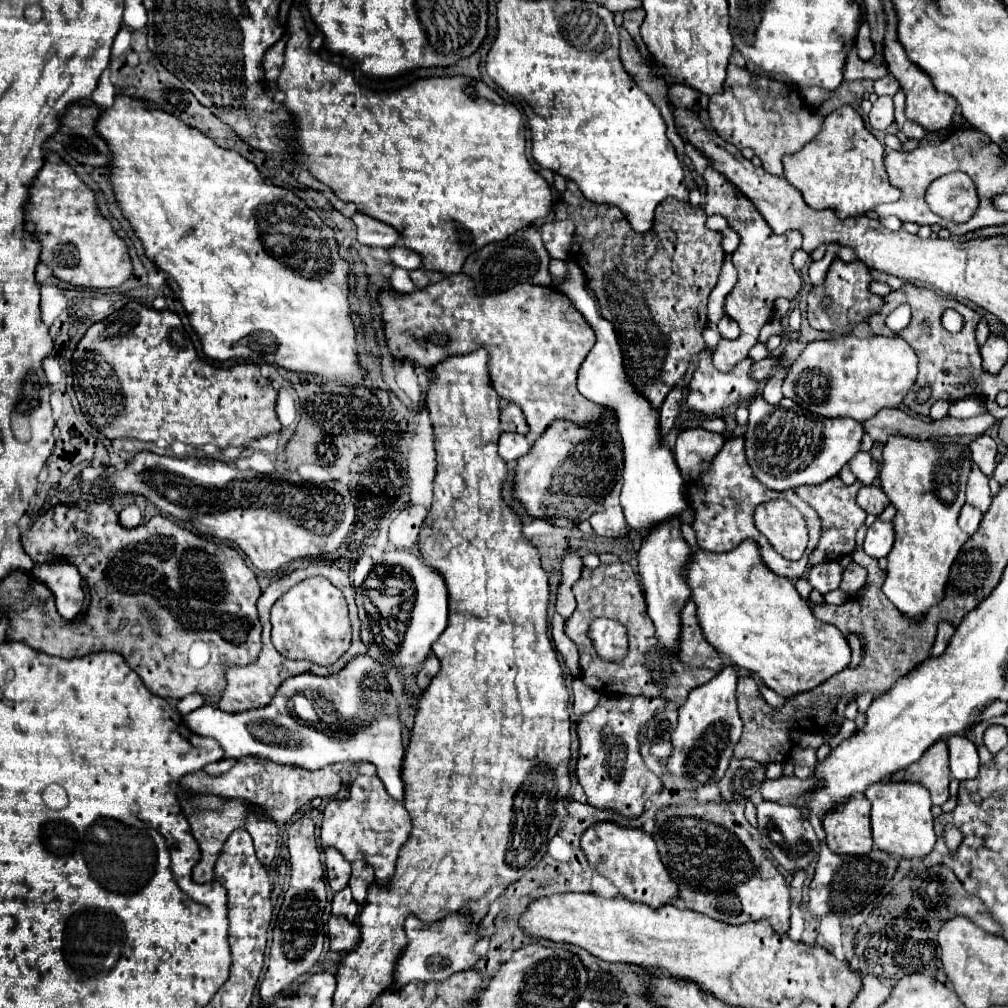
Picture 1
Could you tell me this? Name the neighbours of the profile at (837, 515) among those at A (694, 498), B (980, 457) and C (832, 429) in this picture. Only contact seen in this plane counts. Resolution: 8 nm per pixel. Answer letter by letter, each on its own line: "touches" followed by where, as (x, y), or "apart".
A: touches (818, 517)
B: apart
C: touches (818, 483)

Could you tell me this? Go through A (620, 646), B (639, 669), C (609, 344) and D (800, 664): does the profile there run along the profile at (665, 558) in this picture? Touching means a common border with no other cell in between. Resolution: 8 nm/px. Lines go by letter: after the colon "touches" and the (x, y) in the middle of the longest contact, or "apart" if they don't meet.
A: apart
B: touches (652, 620)
C: touches (660, 522)
D: touches (683, 576)

